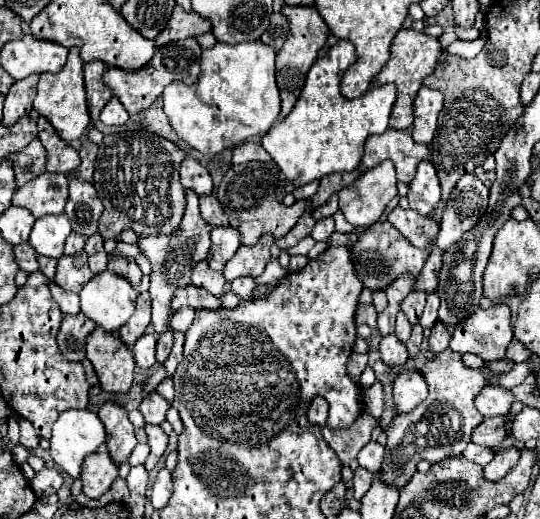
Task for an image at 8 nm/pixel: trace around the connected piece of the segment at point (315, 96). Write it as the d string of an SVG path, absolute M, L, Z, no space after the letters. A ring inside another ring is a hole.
M338 41L338 45L330 49L326 59L318 59L310 67L306 85L290 115L276 123L260 139L260 145L270 153L272 161L286 177L286 193L292 193L300 185L318 181L326 175L358 169L366 137L374 133L384 133L388 129L390 109L398 95L396 85L372 87L358 99L346 99L340 95L340 79L354 61L354 45L350 41Z

